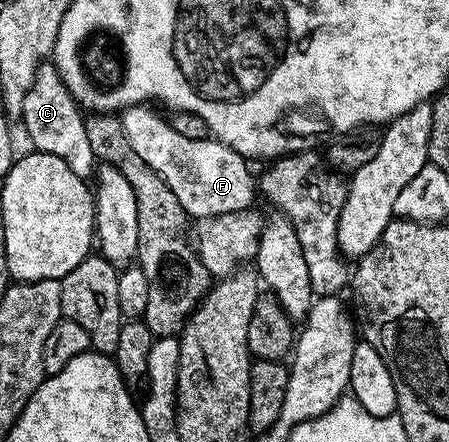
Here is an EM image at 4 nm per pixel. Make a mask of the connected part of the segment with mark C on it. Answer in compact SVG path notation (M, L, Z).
M54 62L40 63L33 85L29 93L25 93L21 126L27 130L32 143L30 146L34 150L53 153L53 157L61 157L61 161L65 161L65 165L69 165L69 169L73 169L77 177L85 180L92 178L97 160L89 145L89 137L85 134L85 115L61 81Z

